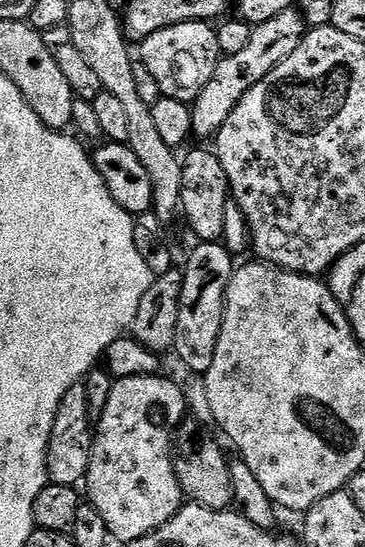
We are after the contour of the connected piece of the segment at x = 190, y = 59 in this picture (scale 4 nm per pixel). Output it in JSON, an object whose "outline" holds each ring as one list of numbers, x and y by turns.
{"outline":[[190,20,173,26,165,26,141,42,141,63,153,74,159,90,165,96,194,98,213,78,213,70,221,59,217,31,205,20]]}

